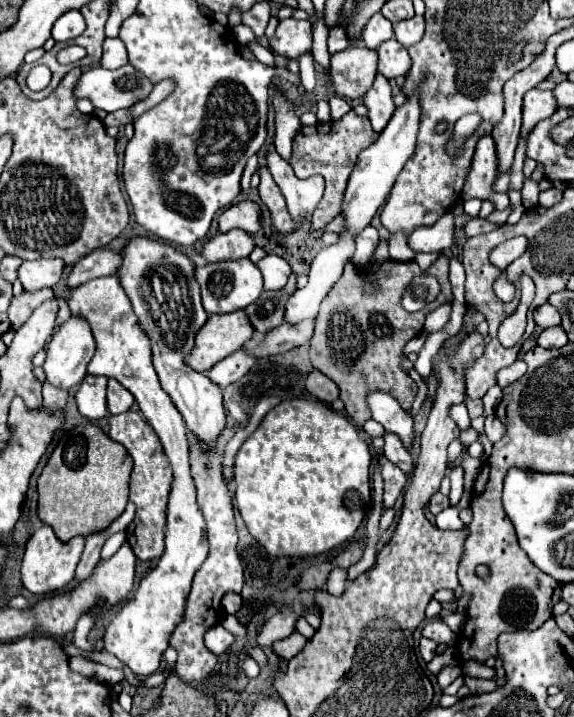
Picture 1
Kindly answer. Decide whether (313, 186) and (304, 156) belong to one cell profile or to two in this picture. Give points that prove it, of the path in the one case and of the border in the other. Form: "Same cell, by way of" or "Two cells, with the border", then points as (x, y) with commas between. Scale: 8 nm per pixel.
Two cells, with the border (289, 161), (295, 175), (299, 179), (305, 180), (314, 175), (321, 175), (325, 179), (325, 194), (313, 213), (309, 229)

